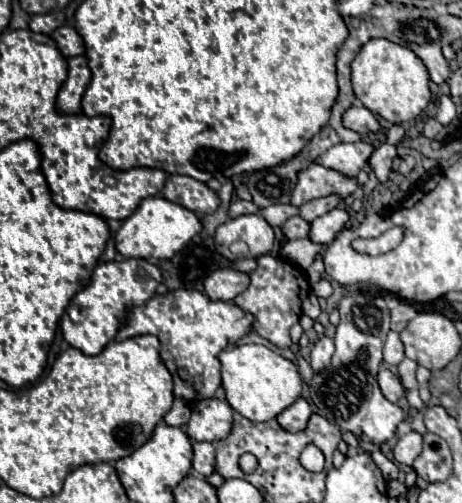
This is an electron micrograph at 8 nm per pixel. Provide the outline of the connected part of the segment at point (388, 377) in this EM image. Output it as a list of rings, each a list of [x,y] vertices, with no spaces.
[[[381,367],[381,369],[379,369],[379,373],[377,373],[377,383],[379,383],[383,395],[385,395],[391,403],[397,403],[397,401],[405,395],[405,389],[403,389],[399,377],[397,377],[393,371],[389,371],[387,367]]]

